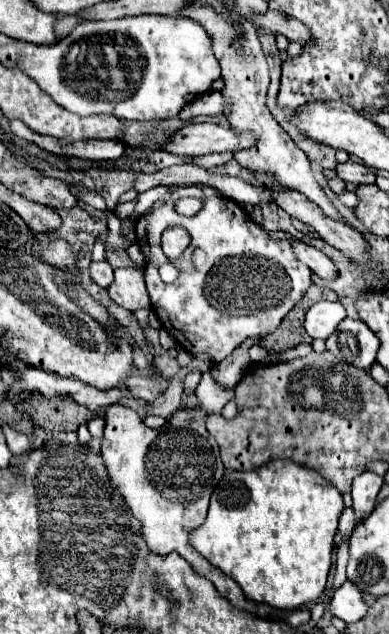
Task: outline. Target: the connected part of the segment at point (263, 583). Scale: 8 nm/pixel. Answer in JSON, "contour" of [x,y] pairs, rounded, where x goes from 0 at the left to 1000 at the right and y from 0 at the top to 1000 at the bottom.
{"contour":[[[712,722],[712,726],[692,726],[692,732],[666,735],[666,738],[630,741],[630,744],[604,744],[604,754],[578,754],[563,763],[563,770],[548,776],[548,782],[542,782],[542,798],[537,798],[537,811],[532,811],[527,826],[491,842],[491,858],[496,858],[496,864],[506,864],[506,871],[517,871],[573,905],[594,909],[620,924],[620,931],[630,934],[635,943],[645,943],[656,950],[681,950],[681,953],[692,953],[702,959],[722,959],[722,962],[763,962],[763,959],[805,953],[830,937],[830,931],[835,931],[841,905],[846,905],[846,896],[851,896],[856,849],[861,849],[866,823],[871,823],[871,814],[877,814],[882,804],[887,804],[887,798],[882,798],[877,776],[866,770],[856,770],[856,763],[846,763],[820,744],[810,744],[805,738],[758,732],[753,726]]]}

